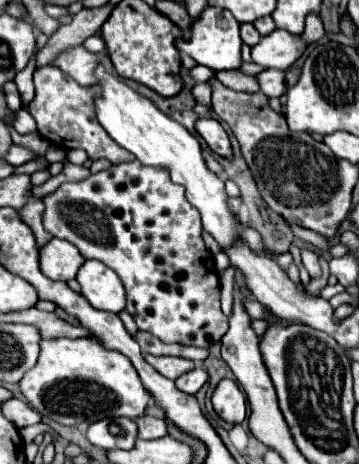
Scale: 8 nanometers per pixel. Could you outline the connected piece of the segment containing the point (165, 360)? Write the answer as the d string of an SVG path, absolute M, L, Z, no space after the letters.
M145 355L145 361L155 367L163 377L167 379L177 379L179 375L191 371L195 367L193 361L183 359L183 357L155 357L155 355Z

